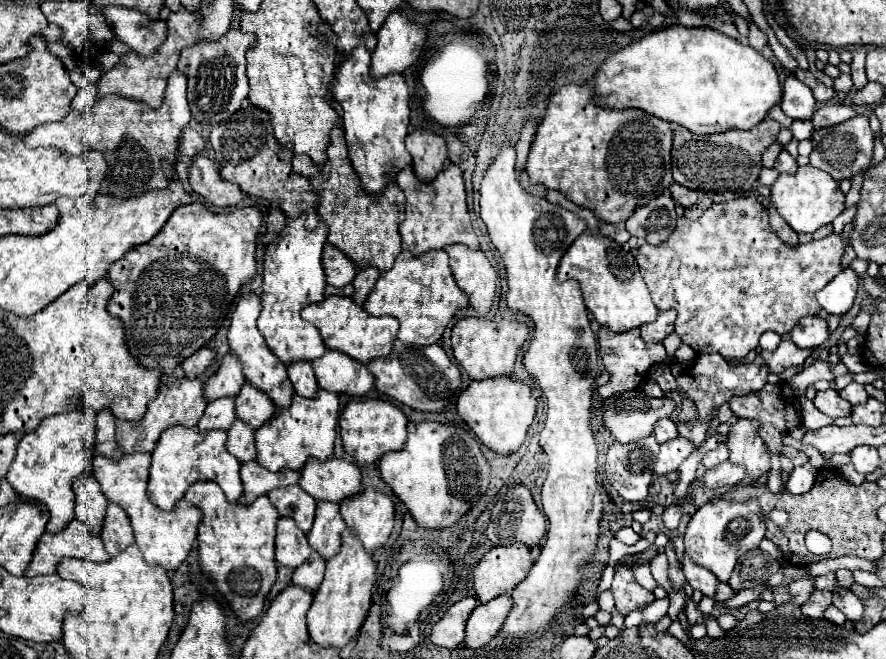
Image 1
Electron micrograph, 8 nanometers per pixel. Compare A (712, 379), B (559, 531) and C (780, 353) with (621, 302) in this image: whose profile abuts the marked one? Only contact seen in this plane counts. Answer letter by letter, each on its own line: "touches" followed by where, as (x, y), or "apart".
A: apart
B: touches (573, 278)
C: apart

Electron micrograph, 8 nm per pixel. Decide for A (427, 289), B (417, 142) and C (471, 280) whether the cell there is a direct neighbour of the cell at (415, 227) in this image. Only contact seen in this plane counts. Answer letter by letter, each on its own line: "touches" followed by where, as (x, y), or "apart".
A: touches (421, 253)
B: touches (429, 180)
C: touches (462, 243)

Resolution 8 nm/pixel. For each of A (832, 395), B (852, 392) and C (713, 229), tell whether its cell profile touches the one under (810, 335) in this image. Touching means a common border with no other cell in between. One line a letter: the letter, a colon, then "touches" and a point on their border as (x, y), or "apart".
A: apart
B: apart
C: touches (799, 319)

